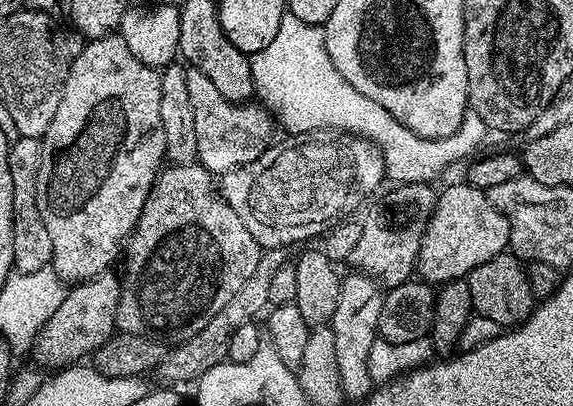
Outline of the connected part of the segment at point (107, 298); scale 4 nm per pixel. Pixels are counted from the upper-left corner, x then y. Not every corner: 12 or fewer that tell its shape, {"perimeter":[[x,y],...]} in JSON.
{"perimeter":[[113,270],[71,286],[32,348],[54,369],[116,334]]}

